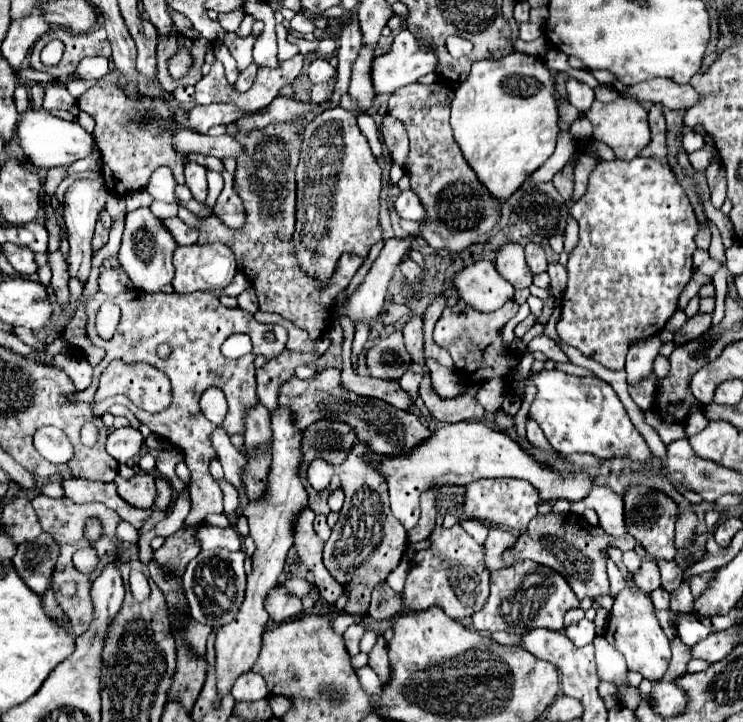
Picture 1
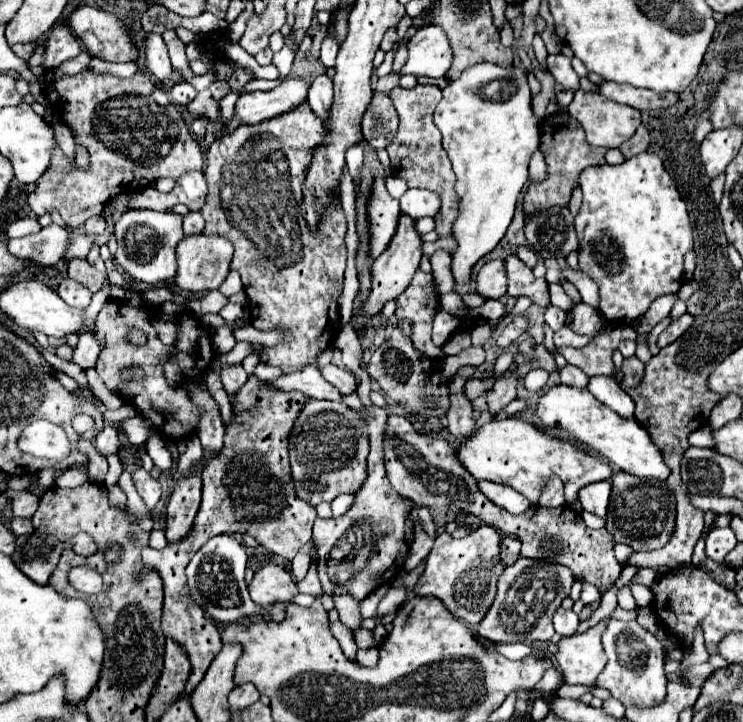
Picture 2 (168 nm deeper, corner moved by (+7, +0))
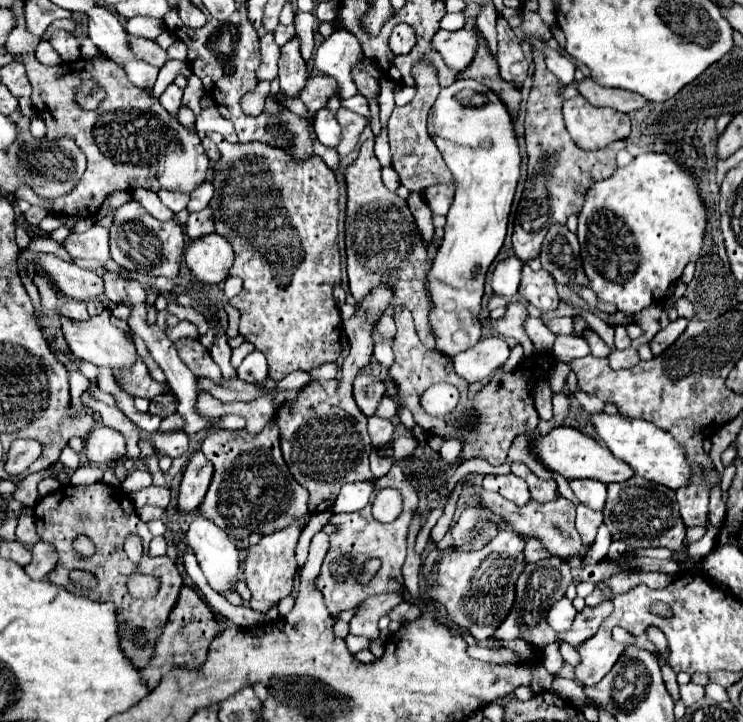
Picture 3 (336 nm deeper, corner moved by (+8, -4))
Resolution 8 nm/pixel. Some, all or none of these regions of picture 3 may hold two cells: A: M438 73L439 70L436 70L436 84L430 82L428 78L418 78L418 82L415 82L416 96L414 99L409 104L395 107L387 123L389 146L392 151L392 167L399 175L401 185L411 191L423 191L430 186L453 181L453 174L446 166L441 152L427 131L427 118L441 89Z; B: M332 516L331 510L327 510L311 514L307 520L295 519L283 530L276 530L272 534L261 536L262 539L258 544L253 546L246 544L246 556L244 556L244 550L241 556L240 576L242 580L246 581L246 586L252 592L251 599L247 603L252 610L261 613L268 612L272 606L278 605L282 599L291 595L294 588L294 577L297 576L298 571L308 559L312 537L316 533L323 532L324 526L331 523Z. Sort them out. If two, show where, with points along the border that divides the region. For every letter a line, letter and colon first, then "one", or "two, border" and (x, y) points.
A: one
B: two, border (306, 520), (299, 533), (294, 550), (295, 560), (299, 568)

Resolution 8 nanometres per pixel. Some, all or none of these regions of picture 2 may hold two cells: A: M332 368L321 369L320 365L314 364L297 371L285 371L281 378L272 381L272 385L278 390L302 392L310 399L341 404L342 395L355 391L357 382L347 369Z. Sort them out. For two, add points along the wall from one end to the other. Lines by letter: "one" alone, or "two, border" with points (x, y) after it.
A: two, border (317, 364), (316, 367), (320, 373), (342, 394)

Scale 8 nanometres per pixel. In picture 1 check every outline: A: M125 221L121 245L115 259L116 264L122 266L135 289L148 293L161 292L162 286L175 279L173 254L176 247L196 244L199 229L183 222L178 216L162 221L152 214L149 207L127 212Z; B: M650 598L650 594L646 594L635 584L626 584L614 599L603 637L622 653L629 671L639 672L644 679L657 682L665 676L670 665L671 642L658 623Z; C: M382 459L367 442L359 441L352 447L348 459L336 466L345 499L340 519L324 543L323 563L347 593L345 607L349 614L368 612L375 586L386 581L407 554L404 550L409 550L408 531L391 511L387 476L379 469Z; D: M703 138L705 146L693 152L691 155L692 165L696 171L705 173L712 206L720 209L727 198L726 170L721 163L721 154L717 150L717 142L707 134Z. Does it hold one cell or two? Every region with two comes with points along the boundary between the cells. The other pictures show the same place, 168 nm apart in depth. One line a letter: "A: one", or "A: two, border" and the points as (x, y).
A: two, border (163, 220), (167, 230), (178, 245)
B: one
C: one
D: two, border (705, 145), (707, 144), (712, 149), (712, 158), (704, 172)

